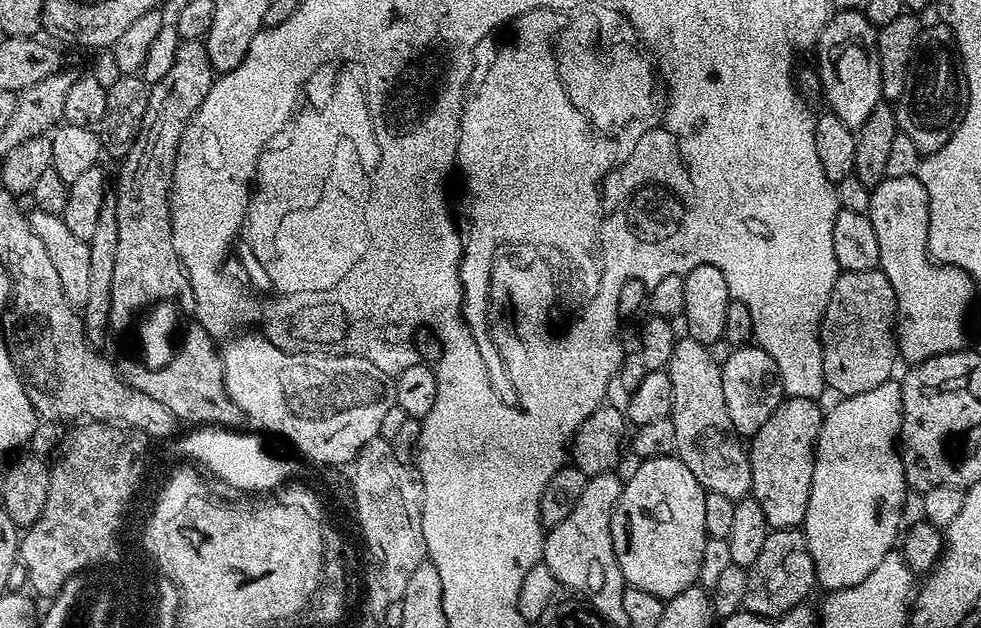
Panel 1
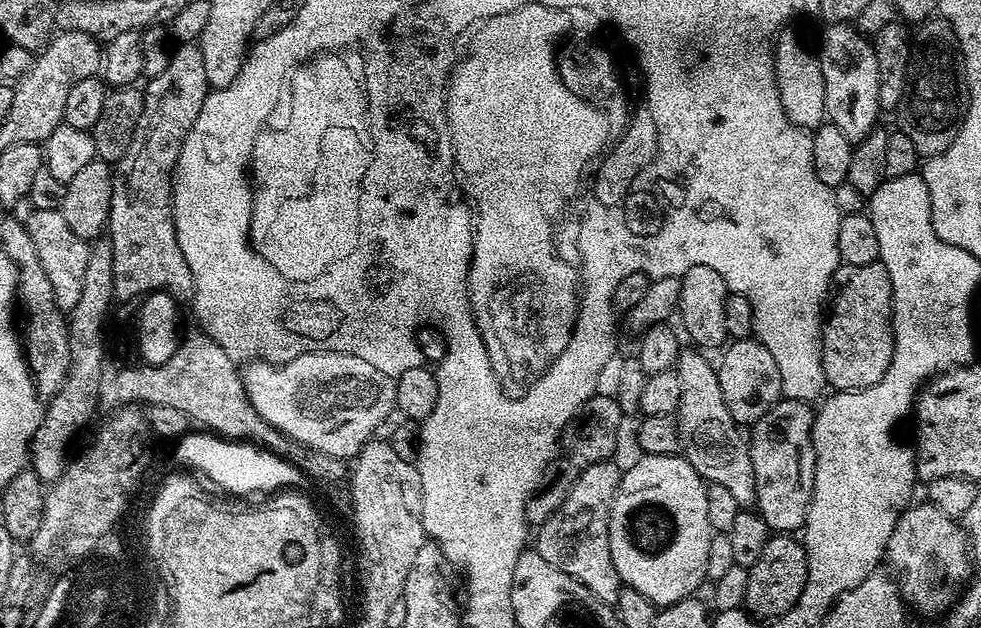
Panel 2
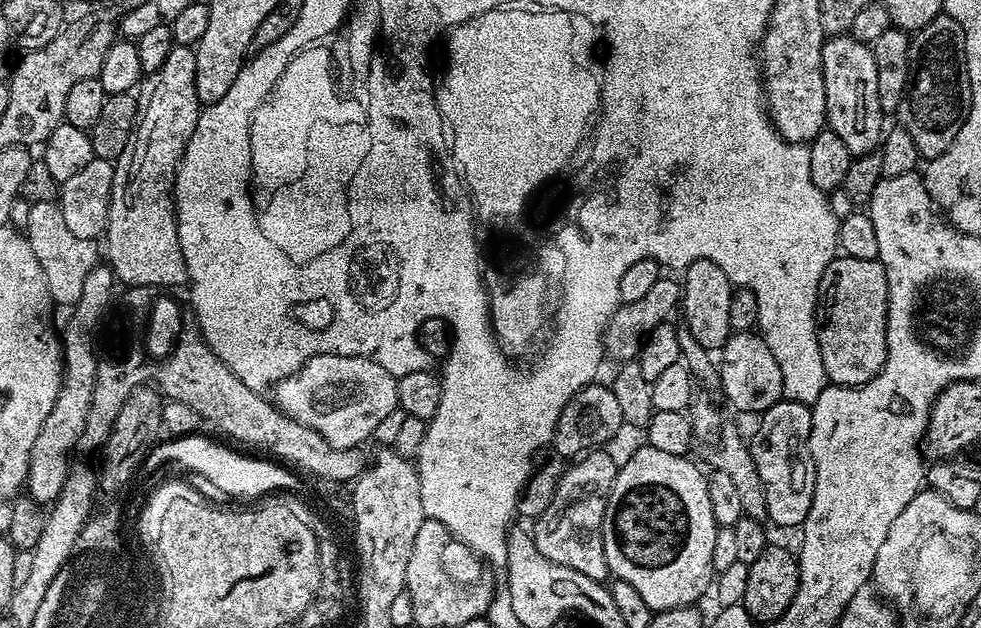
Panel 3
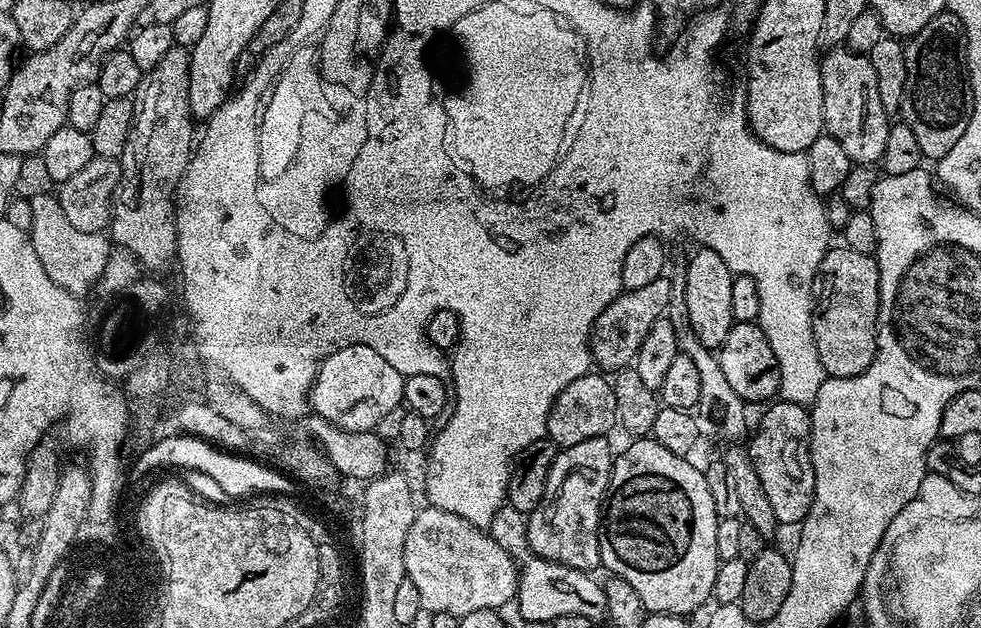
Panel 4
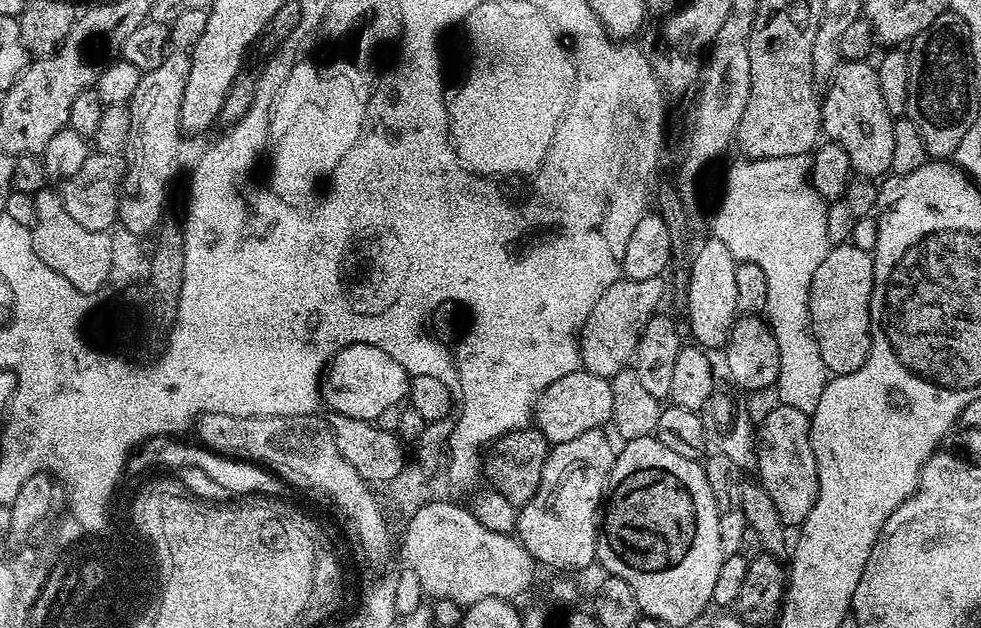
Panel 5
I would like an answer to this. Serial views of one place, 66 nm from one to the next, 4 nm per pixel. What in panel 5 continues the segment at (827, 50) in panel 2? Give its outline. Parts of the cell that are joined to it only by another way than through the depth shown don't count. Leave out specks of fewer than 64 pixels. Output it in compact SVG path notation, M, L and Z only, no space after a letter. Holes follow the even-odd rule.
M844 60L836 67L820 105L822 132L831 143L842 146L850 157L853 173L860 178L884 178L894 162L893 117L882 102L878 74L868 60Z

